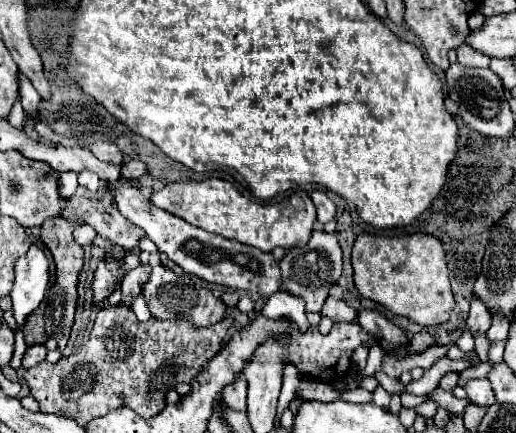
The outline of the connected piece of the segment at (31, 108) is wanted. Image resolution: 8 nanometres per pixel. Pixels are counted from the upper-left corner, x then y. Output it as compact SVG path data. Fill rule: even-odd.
M19 74L19 82L21 82L21 104L23 104L25 112L33 118L33 116L37 116L37 106L41 102L41 96L39 96L39 92L33 90L31 82L23 80L23 74Z

